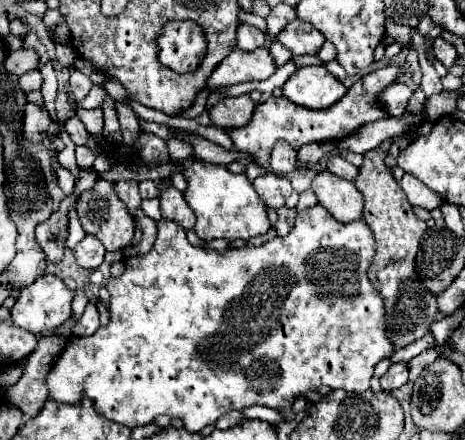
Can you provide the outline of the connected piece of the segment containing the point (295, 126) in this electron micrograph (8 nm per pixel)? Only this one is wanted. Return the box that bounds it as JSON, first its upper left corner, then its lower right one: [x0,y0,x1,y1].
[226,67,402,167]

